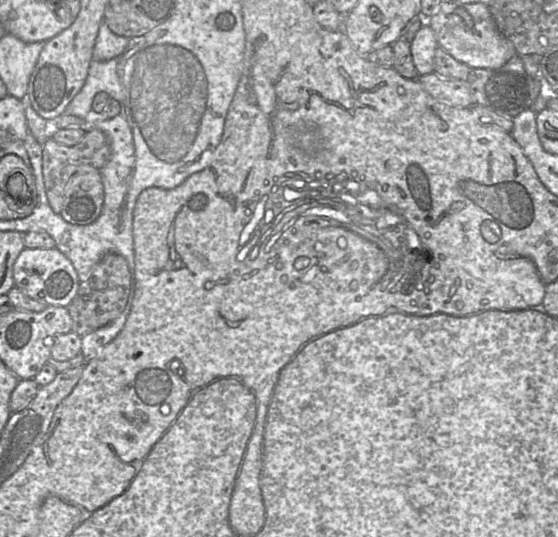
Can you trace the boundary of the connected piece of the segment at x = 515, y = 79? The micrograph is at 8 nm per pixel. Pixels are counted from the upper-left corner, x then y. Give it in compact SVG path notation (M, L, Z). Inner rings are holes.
M437 48L434 56L434 72L440 77L457 79L470 84L475 96L475 106L484 106L495 114L515 117L529 109L542 88L542 80L526 73L522 57L515 55L504 66L497 69L473 68L454 59L444 49Z

